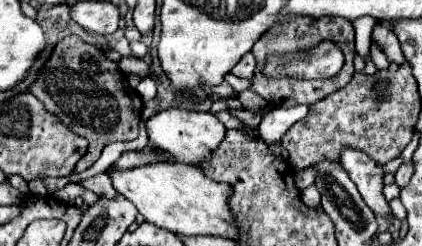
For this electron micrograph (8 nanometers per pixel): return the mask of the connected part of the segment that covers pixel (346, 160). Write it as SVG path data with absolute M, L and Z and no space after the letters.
M344 148L340 152L340 162L344 170L350 174L350 180L358 186L358 192L362 194L364 202L372 208L374 214L390 214L388 202L382 194L382 166L372 162L364 152L356 148Z

